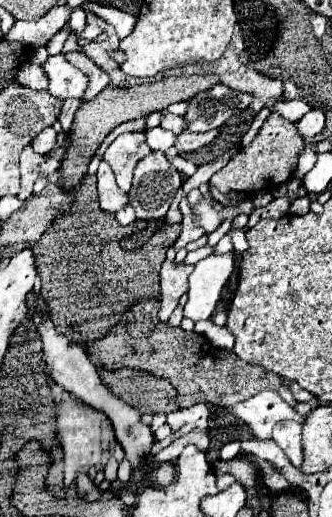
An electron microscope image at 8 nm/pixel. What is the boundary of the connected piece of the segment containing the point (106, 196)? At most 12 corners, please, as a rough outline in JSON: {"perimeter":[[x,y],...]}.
{"perimeter":[[100,162],[98,200],[106,212],[118,212],[128,204],[128,194],[114,180],[114,172]]}

